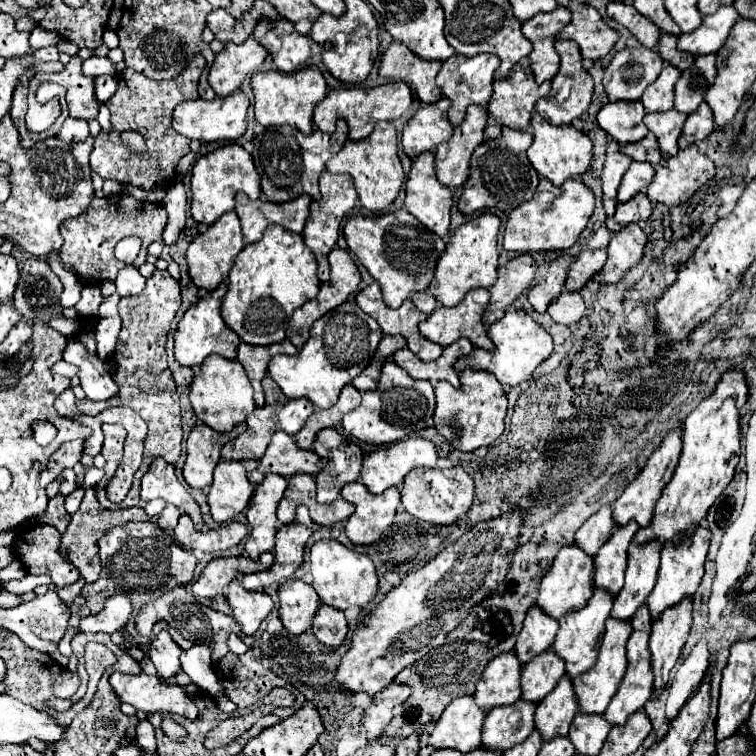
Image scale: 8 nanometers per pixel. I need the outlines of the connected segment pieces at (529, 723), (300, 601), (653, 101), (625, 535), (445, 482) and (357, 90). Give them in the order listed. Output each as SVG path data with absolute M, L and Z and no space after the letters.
M519 699L515 705L503 709L491 709L483 723L481 747L489 751L507 751L513 745L521 743L535 729L533 713L535 703Z
M287 579L279 585L279 617L285 629L293 635L301 635L311 629L311 621L321 601L317 591L301 579Z
M665 63L657 81L651 83L643 91L641 103L645 107L645 113L673 109L673 85L675 85L677 79L679 79L679 69L671 69L671 65Z
M635 521L623 529L615 529L611 539L603 545L603 549L599 549L597 557L593 559L593 589L603 589L613 595L619 593L627 567L627 547L637 529L639 525L635 525Z
M461 467L451 469L413 469L407 473L401 489L403 507L417 519L433 525L451 525L467 513L473 501L473 479Z
M385 83L373 89L361 89L361 87L341 87L341 89L331 89L325 99L315 107L313 111L313 123L325 131L333 133L335 131L335 121L341 117L349 125L349 139L365 139L377 121L395 121L401 115L409 111L413 103L413 95L409 85L405 83Z

